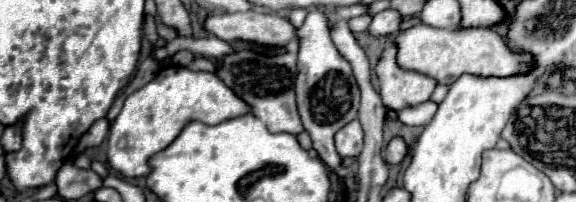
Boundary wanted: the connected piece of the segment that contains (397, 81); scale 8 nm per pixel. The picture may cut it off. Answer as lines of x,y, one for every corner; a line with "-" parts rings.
391,44
385,48
383,58
377,64
377,76
381,80
381,98
387,108
401,110
419,106
429,100
437,82
429,76
401,70
395,62
397,48

